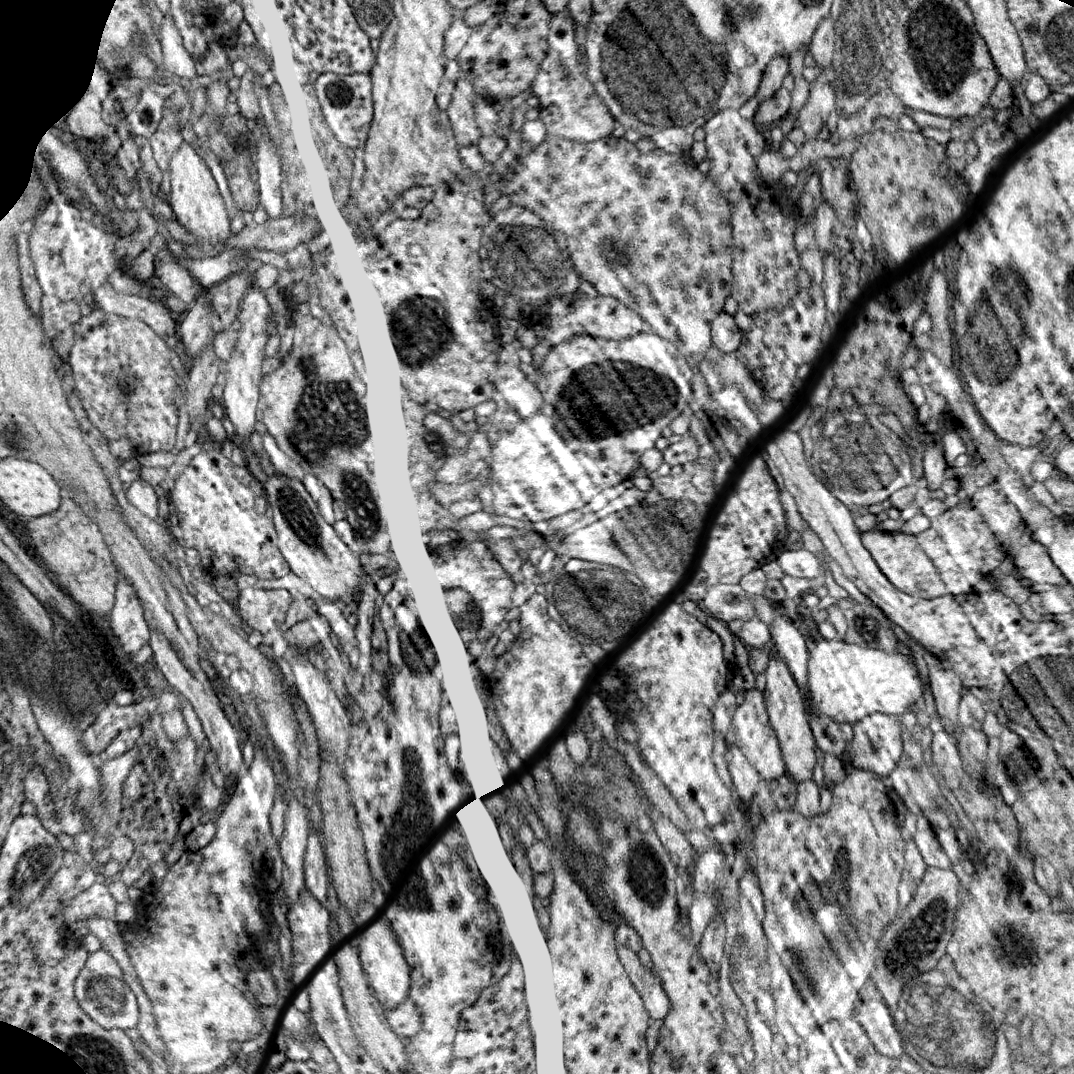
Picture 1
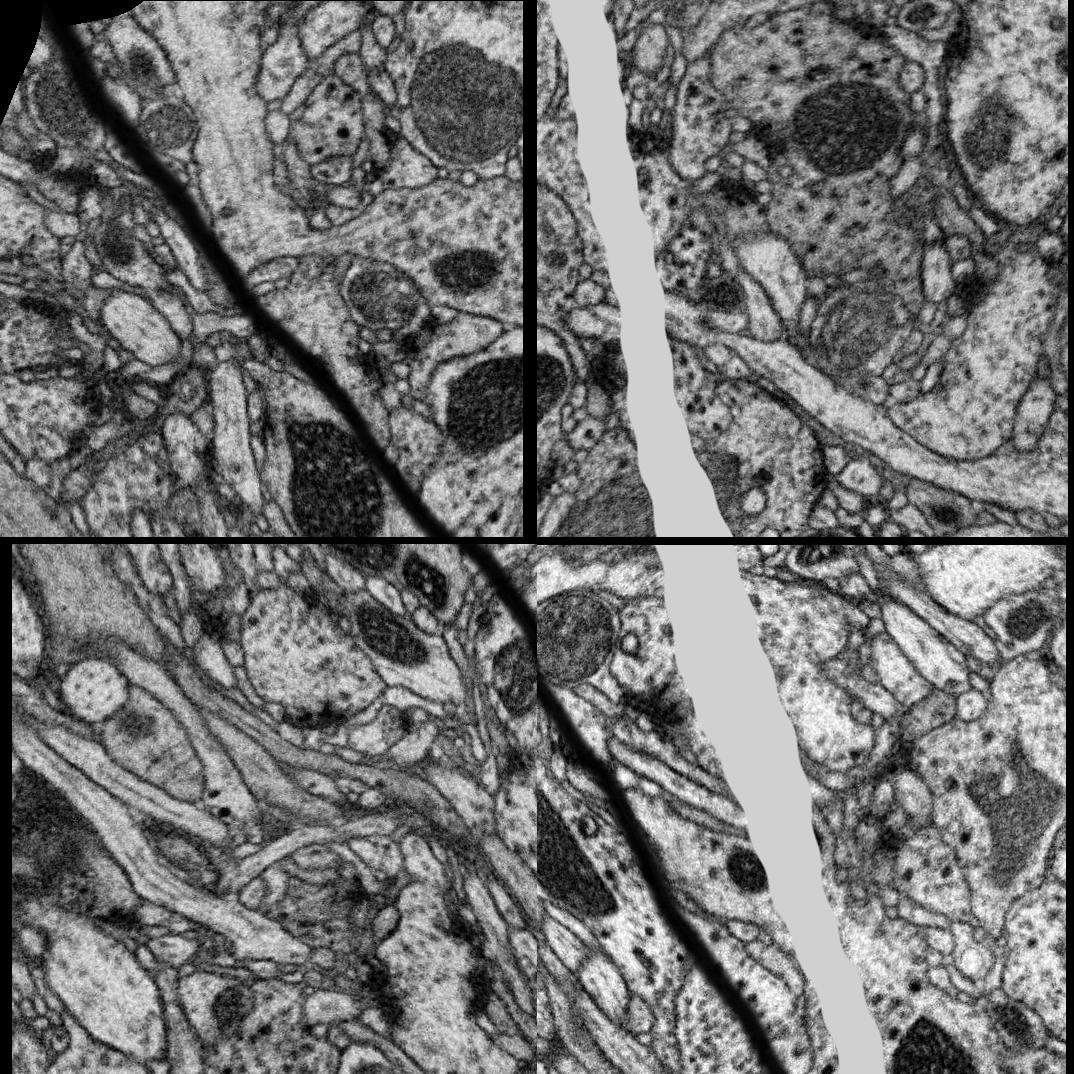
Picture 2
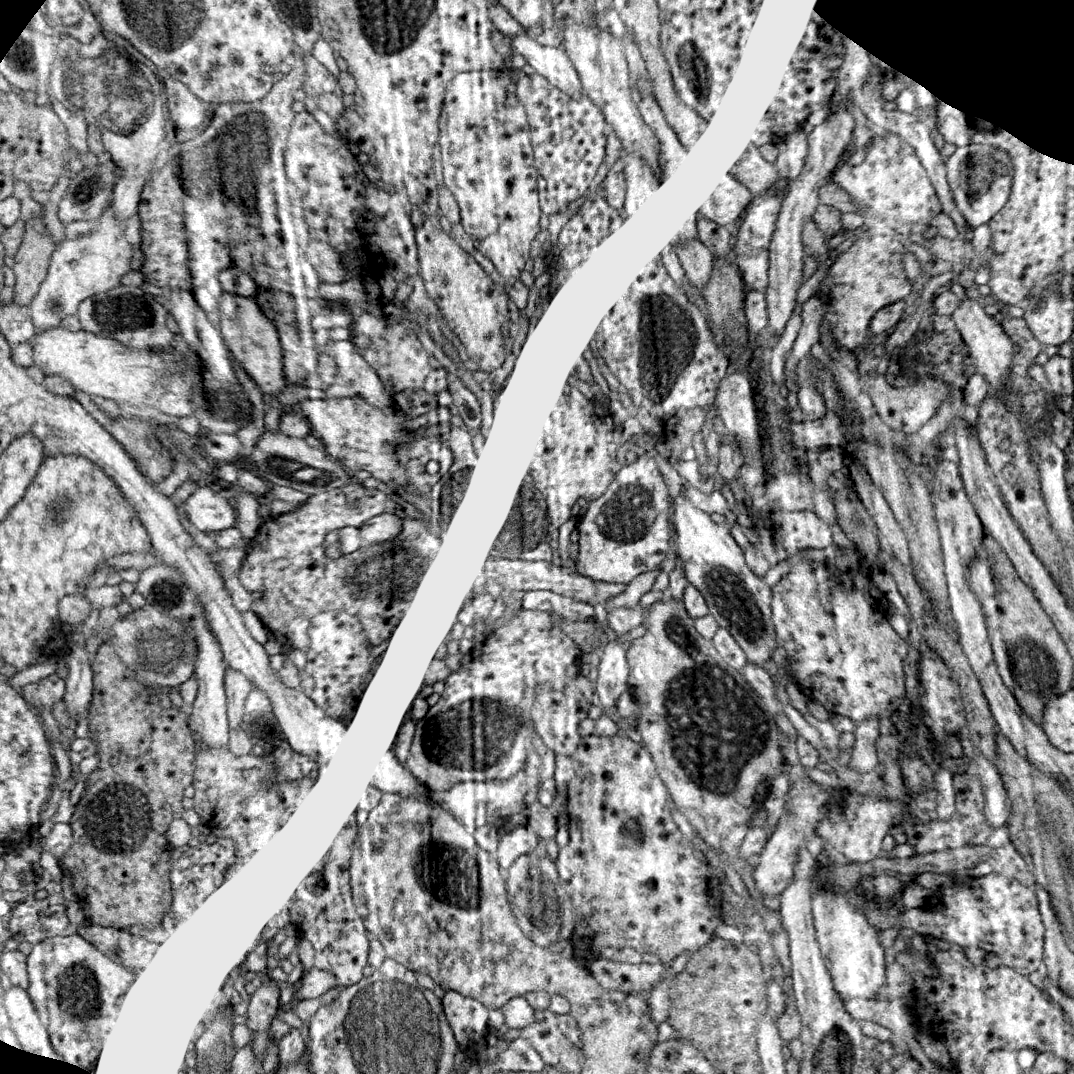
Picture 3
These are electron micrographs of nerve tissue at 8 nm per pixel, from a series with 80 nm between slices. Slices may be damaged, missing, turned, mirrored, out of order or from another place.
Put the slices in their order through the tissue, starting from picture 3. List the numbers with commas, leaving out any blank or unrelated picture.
3, 2, 1

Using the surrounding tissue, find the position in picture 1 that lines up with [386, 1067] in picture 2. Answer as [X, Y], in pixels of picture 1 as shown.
[120, 982]

